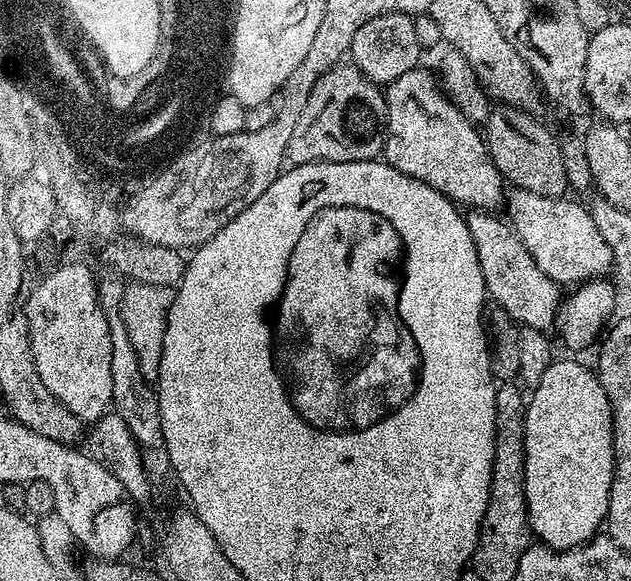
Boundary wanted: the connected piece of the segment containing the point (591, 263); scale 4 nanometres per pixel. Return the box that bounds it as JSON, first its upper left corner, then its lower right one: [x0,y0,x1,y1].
[513,196,612,284]

